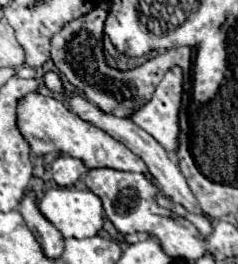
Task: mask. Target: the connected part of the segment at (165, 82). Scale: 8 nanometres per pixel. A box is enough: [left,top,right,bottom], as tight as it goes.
[129,66,183,158]

